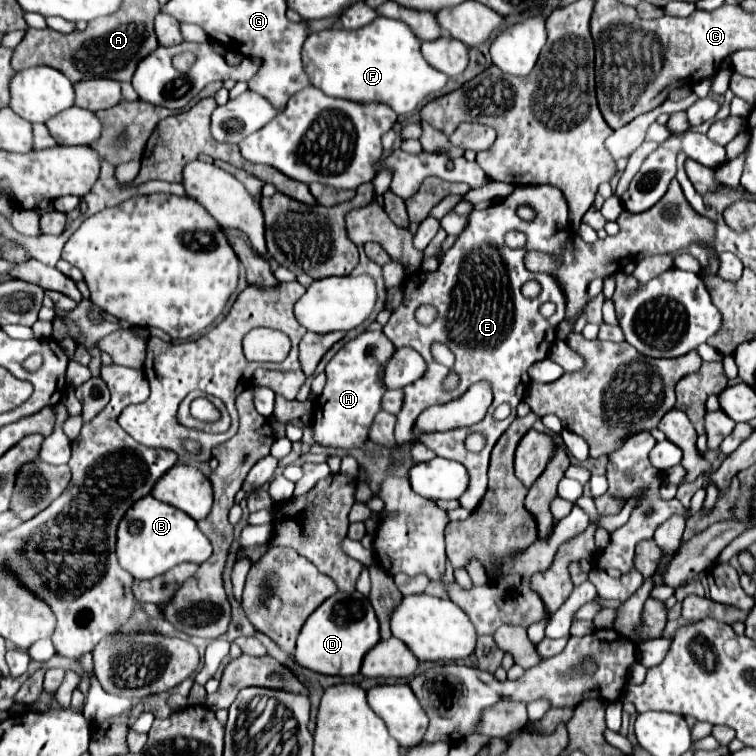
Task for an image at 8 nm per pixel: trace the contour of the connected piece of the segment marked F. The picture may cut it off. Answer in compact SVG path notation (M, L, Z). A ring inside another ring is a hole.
M378 16L368 26L352 32L344 28L312 32L302 46L302 62L310 82L328 96L360 104L382 102L396 114L410 114L448 82L446 74L430 68L422 58L420 44L410 26Z

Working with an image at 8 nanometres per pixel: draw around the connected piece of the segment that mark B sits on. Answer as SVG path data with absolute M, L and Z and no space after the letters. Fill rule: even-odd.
M144 496L124 514L118 526L116 554L120 566L128 570L136 580L148 580L168 572L182 562L206 562L212 554L212 544L186 512L160 502L154 496Z

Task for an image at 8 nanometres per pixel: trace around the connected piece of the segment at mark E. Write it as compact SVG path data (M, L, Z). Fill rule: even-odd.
M516 186L514 192L504 198L498 204L492 204L490 208L482 212L470 214L470 224L466 230L458 236L456 244L440 258L440 266L436 272L414 272L404 280L404 304L390 316L388 324L384 326L384 334L394 342L396 348L410 346L416 352L422 354L426 360L426 372L420 380L404 388L404 406L398 414L396 422L396 442L404 444L412 438L412 426L422 410L426 410L432 404L446 404L450 400L460 398L472 384L476 382L490 382L494 392L494 402L488 408L488 414L484 420L480 420L474 426L468 428L454 428L448 432L432 432L424 434L420 440L434 450L442 458L458 460L466 466L470 474L470 486L460 496L460 504L468 510L474 510L482 496L486 494L488 486L488 462L490 452L500 438L500 434L510 426L510 422L516 418L516 406L524 400L524 394L528 390L530 378L528 368L544 360L550 352L550 346L556 340L556 328L566 316L566 294L562 292L560 282L552 274L534 274L526 270L524 266L524 254L530 250L554 254L560 256L564 250L566 240L570 238L570 220L568 220L568 206L564 200L564 194L554 186ZM520 206L530 206L534 210L532 222L522 220L516 210ZM508 230L518 230L528 236L524 250L512 250L504 244L504 234ZM528 280L538 280L542 284L542 292L538 298L528 300L522 296L520 288ZM542 302L554 302L556 314L552 318L540 316L540 304ZM420 304L434 304L438 308L438 318L430 326L420 326L414 320L414 312ZM434 340L440 340L448 344L456 356L456 362L452 370L460 376L460 386L454 392L442 390L442 380L450 372L448 368L442 368L438 362L434 362L430 354L430 344ZM500 404L510 404L512 414L506 420L492 420L492 412ZM470 432L484 432L486 434L486 446L482 452L468 452L464 448L464 438Z

